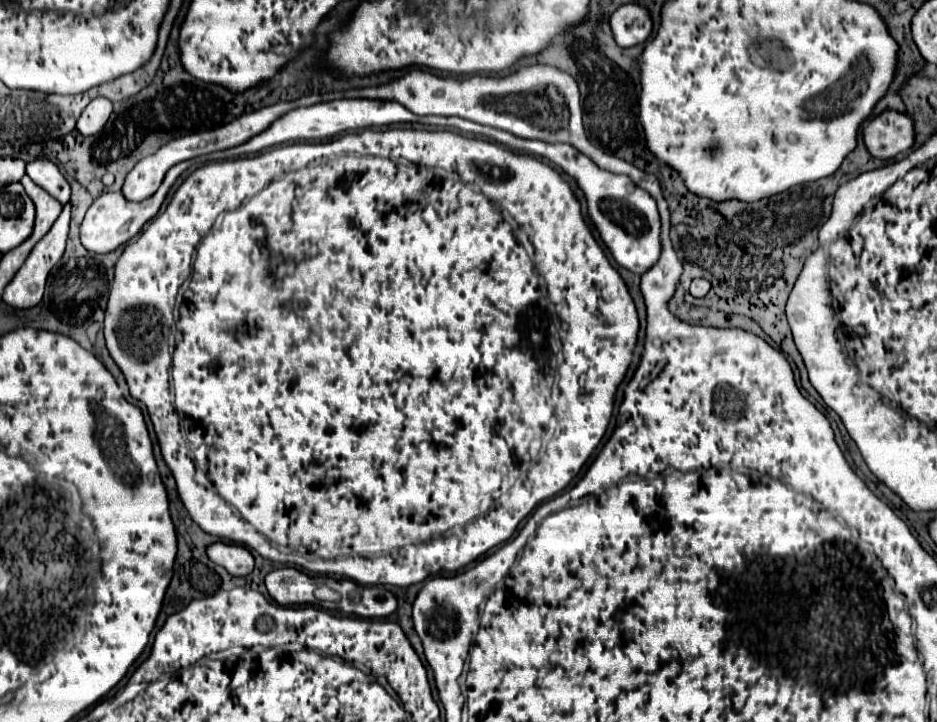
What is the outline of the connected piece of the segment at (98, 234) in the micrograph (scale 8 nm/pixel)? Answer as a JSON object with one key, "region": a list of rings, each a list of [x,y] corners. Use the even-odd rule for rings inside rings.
{"region":[[[187,160],[187,162],[181,162],[181,164],[173,166],[173,168],[165,174],[159,190],[157,190],[151,198],[147,198],[147,200],[143,200],[143,202],[137,202],[137,204],[125,200],[121,192],[101,194],[101,196],[91,204],[91,208],[87,210],[85,220],[83,220],[83,224],[81,224],[81,244],[83,244],[89,252],[93,252],[93,254],[109,254],[109,252],[113,252],[115,248],[127,244],[127,242],[145,226],[145,222],[149,222],[149,220],[159,212],[159,208],[161,208],[161,204],[163,204],[169,188],[173,186],[173,182],[175,182],[187,168],[191,168],[191,166],[193,166],[193,160]]]}

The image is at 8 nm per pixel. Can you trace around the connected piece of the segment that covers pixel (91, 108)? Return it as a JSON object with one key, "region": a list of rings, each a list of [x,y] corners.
{"region":[[[95,98],[87,104],[87,108],[83,110],[81,118],[77,120],[77,130],[83,134],[83,136],[91,136],[91,134],[97,134],[105,122],[109,120],[113,112],[113,104],[109,100],[103,100],[103,98]]]}

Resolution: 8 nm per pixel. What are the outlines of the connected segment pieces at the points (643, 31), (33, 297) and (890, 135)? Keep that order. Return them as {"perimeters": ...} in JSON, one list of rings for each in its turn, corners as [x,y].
{"perimeters":[[[[625,4],[609,16],[609,26],[615,44],[619,44],[621,48],[629,48],[635,44],[643,44],[649,38],[653,22],[643,6]]],[[[69,204],[63,208],[61,216],[57,218],[57,222],[51,226],[51,230],[35,244],[35,248],[31,250],[29,258],[25,260],[25,264],[19,268],[19,272],[13,276],[13,280],[9,282],[9,286],[3,292],[3,302],[7,302],[13,308],[31,308],[35,304],[39,304],[39,300],[43,298],[43,290],[45,290],[45,280],[51,272],[51,268],[61,260],[63,252],[65,252],[65,242],[67,242],[67,234],[69,234]]],[[[885,110],[863,128],[867,150],[879,160],[891,160],[915,144],[915,122],[901,112]]]]}

